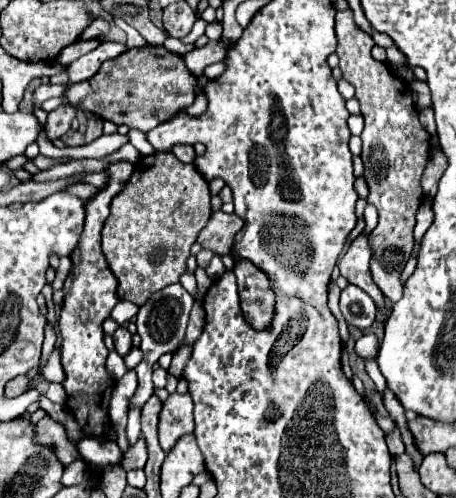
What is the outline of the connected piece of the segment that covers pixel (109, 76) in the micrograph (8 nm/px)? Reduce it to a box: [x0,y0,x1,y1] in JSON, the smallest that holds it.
[65,45,195,133]

